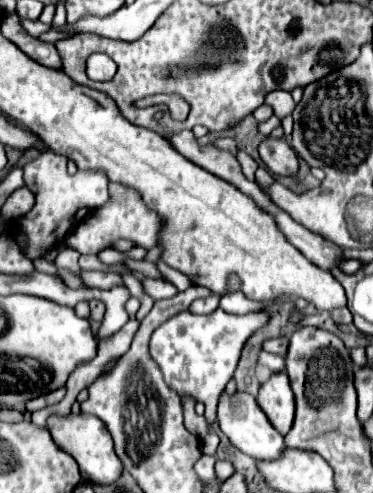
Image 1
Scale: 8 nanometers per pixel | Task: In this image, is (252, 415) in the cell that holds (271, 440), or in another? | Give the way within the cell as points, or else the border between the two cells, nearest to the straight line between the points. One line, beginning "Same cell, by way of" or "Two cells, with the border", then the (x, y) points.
Same cell, by way of (256, 430)

